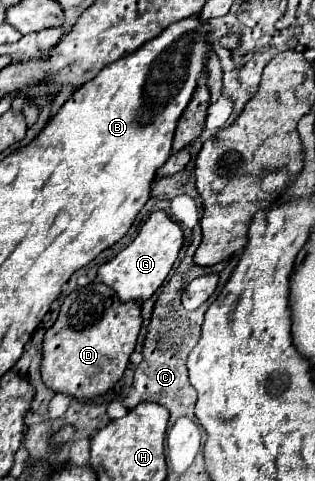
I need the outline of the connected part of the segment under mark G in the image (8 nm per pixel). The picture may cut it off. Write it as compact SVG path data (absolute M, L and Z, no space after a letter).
M155 211L145 225L139 229L139 235L135 237L135 241L123 249L117 257L113 257L109 263L99 267L99 279L113 287L117 291L117 295L125 301L133 299L133 301L145 301L149 299L167 279L169 271L173 269L173 263L183 247L183 229L179 227L179 223L175 223L165 211Z

